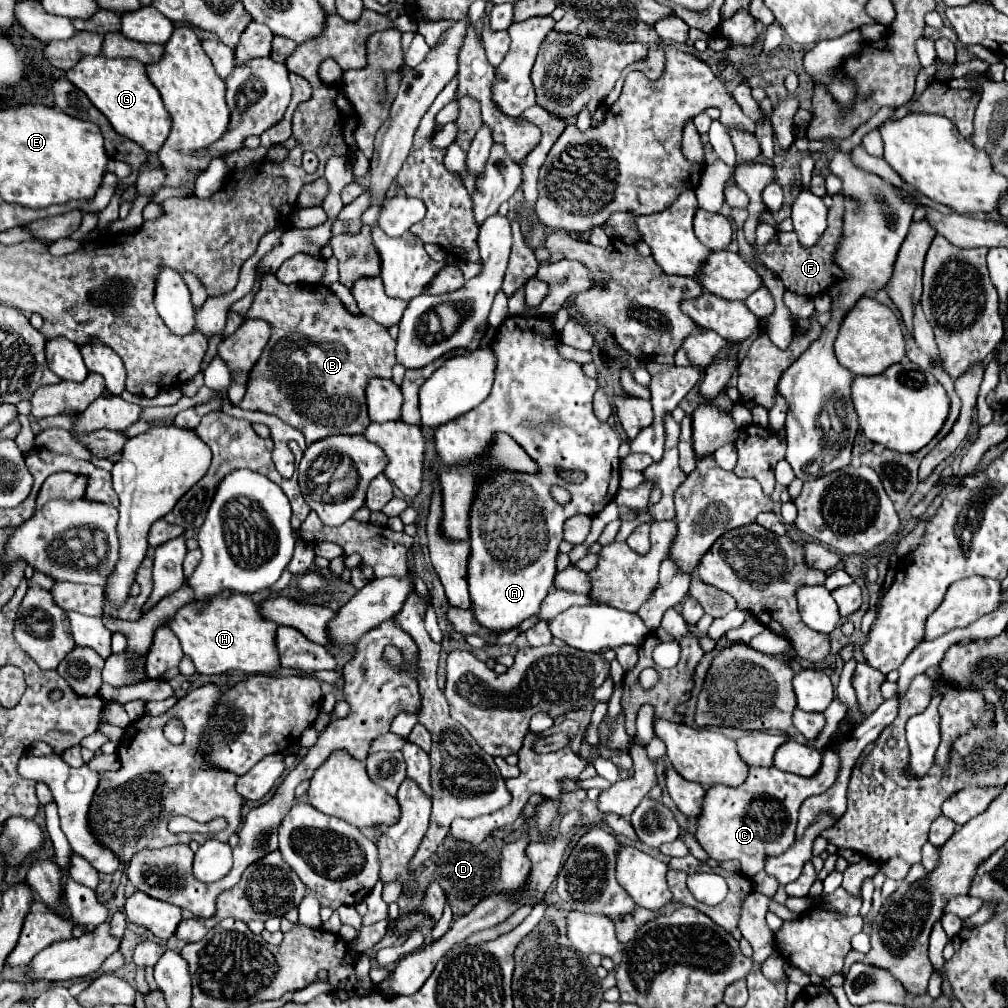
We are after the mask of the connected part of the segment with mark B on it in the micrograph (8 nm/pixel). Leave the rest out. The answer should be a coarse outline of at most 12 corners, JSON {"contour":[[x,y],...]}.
{"contour":[[265,274],[273,334],[239,406],[307,446],[363,434],[395,340],[323,284]]}

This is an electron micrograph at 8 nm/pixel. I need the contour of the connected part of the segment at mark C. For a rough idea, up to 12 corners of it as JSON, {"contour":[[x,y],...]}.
{"contour":[[841,742],[811,778],[751,766],[711,786],[695,836],[753,878],[795,842],[801,802],[839,776]]}

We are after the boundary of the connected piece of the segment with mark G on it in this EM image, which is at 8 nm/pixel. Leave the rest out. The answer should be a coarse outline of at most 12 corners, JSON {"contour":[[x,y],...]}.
{"contour":[[83,56],[67,78],[151,154],[171,118],[141,62]]}

